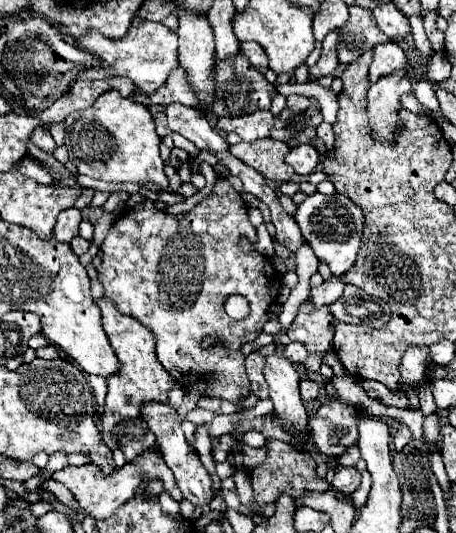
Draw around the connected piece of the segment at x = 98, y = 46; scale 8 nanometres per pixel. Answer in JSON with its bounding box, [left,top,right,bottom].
[75,17,177,94]

